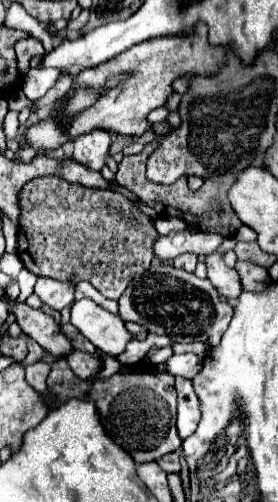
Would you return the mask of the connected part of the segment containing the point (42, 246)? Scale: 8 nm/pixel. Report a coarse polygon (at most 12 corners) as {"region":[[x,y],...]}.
{"region":[[38,177],[18,255],[109,299],[150,267],[154,221],[112,189]]}

